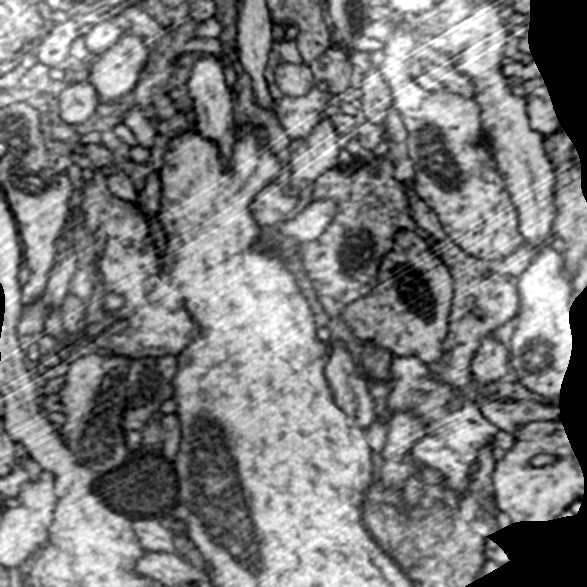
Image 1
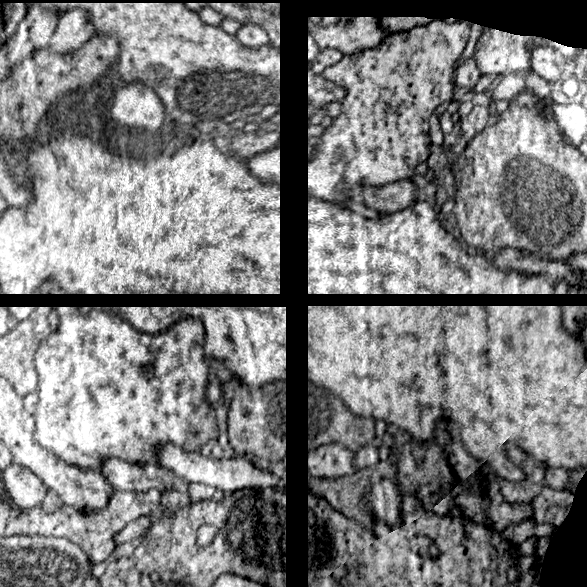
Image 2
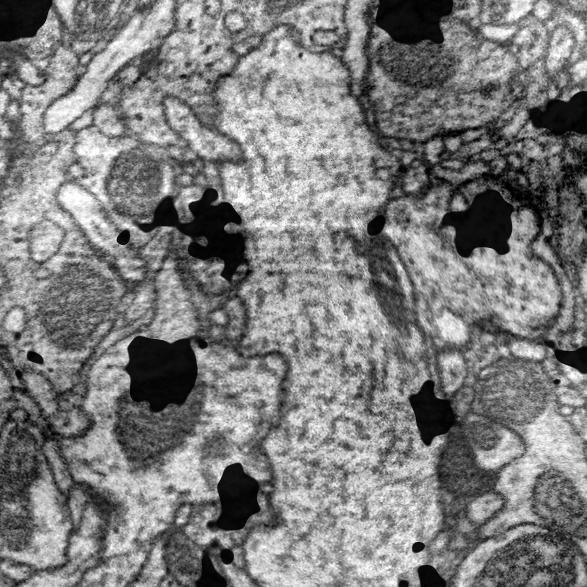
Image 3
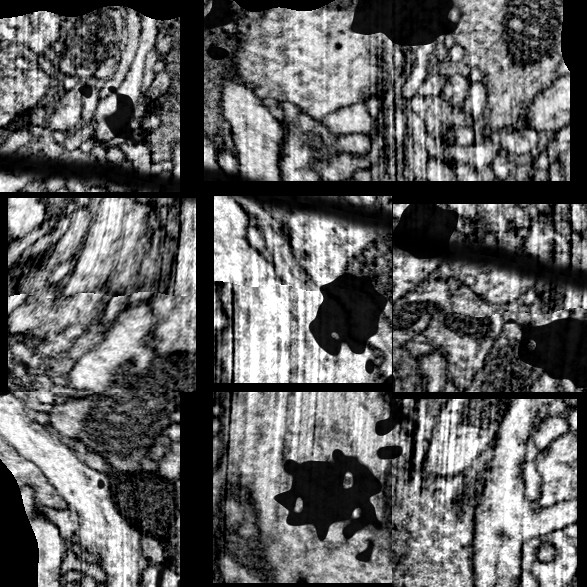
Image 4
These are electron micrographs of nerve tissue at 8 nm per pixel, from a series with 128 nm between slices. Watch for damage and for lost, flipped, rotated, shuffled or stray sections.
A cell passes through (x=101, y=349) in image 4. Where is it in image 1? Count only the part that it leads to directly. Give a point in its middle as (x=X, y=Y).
(x=94, y=397)

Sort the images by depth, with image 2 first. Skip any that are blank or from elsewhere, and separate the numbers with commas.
2, 3, 1, 4

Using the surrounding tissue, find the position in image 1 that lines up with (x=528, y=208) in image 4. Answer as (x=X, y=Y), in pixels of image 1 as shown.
(x=532, y=99)

